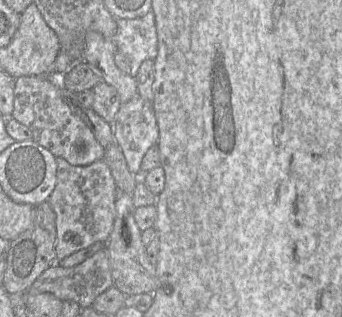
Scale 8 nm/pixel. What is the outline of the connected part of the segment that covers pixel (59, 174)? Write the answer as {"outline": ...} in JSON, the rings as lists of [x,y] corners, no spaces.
{"outline":[[[57,157],[56,161],[56,185],[47,201],[56,215],[55,252],[59,263],[95,242],[107,243],[116,216],[115,200],[118,188],[104,159],[84,166],[72,165],[62,157]]]}

